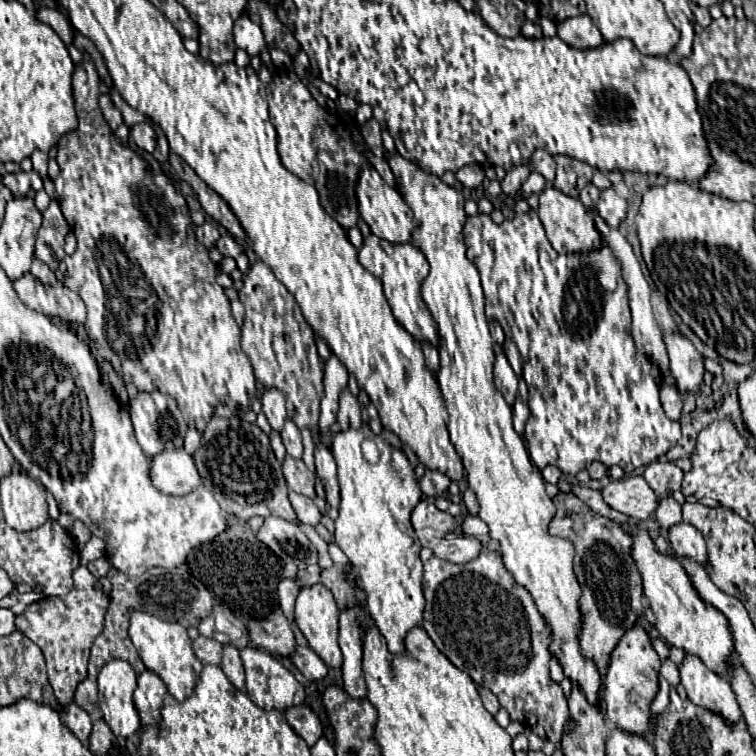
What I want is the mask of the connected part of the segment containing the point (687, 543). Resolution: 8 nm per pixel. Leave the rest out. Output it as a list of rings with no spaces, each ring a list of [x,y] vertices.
[[[680,522],[680,524],[674,524],[670,530],[668,530],[668,540],[670,540],[670,546],[676,554],[682,554],[682,556],[688,556],[700,564],[706,562],[706,544],[704,544],[704,536],[692,526],[692,524],[686,524],[686,522]]]

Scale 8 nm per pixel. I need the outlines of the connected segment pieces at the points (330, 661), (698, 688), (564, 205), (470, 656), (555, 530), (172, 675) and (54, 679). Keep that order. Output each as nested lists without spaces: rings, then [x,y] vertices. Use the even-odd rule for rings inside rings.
[[[314,584],[310,588],[302,588],[298,598],[296,598],[296,612],[294,612],[294,620],[298,624],[298,628],[302,630],[304,638],[308,640],[308,646],[324,660],[324,664],[328,668],[340,668],[342,666],[342,652],[338,646],[338,606],[330,594],[330,590],[326,590],[322,584]]]
[[[686,656],[680,666],[680,678],[688,692],[688,698],[718,716],[722,716],[730,726],[742,720],[742,710],[726,678],[708,670],[700,658]]]
[[[546,184],[546,188],[540,192],[538,198],[540,198],[540,206],[538,206],[540,222],[542,222],[546,236],[550,238],[550,242],[558,254],[584,252],[584,250],[590,250],[590,248],[596,248],[602,244],[602,238],[600,238],[598,230],[594,228],[588,210],[584,208],[584,204],[580,200],[566,196],[558,188],[554,188],[552,184]]]
[[[478,536],[482,542],[480,556],[468,564],[452,564],[448,560],[440,560],[432,556],[424,562],[422,590],[426,598],[422,626],[428,636],[434,640],[436,648],[462,672],[466,672],[476,684],[492,690],[500,706],[508,710],[510,720],[522,724],[540,724],[546,730],[550,742],[558,744],[562,738],[562,730],[568,722],[568,704],[562,694],[560,684],[552,682],[548,662],[550,662],[550,632],[536,610],[530,594],[514,582],[514,576],[502,564],[498,552],[488,550],[488,536]]]
[[[560,492],[554,496],[554,504],[558,508],[554,520],[550,522],[552,536],[570,538],[576,546],[574,570],[582,586],[580,608],[582,608],[582,634],[580,648],[592,660],[598,660],[598,668],[604,676],[610,652],[614,644],[624,636],[624,632],[636,624],[638,616],[644,612],[642,608],[642,576],[632,558],[632,536],[614,520],[604,518],[592,512],[578,496],[572,492]]]
[[[134,610],[130,614],[130,640],[134,648],[138,650],[144,666],[148,670],[154,670],[166,684],[168,692],[172,696],[186,696],[190,688],[194,688],[194,680],[198,678],[198,672],[202,672],[202,662],[192,652],[192,640],[186,634],[186,628],[178,622],[166,622],[160,620],[148,612]]]
[[[86,566],[74,570],[74,588],[64,596],[46,596],[30,604],[22,616],[16,616],[16,628],[26,634],[34,644],[40,646],[46,664],[48,680],[54,690],[60,706],[74,702],[76,686],[88,676],[88,654],[90,646],[100,636],[104,628],[104,616],[110,604],[110,598],[96,588],[96,578],[88,572]]]

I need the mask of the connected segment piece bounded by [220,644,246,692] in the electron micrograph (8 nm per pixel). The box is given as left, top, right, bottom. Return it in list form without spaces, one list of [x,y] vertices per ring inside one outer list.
[[[226,644],[224,646],[224,654],[222,654],[222,670],[224,674],[228,676],[228,680],[238,688],[238,690],[246,690],[246,684],[244,684],[244,666],[242,666],[242,660],[240,660],[240,654],[234,646]]]

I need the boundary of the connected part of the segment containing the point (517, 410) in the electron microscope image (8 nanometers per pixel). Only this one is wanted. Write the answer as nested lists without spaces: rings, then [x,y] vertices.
[[[520,378],[520,388],[518,388],[518,396],[516,402],[512,406],[512,416],[514,416],[514,430],[518,434],[524,434],[524,424],[528,420],[528,390],[526,390],[526,382]]]

